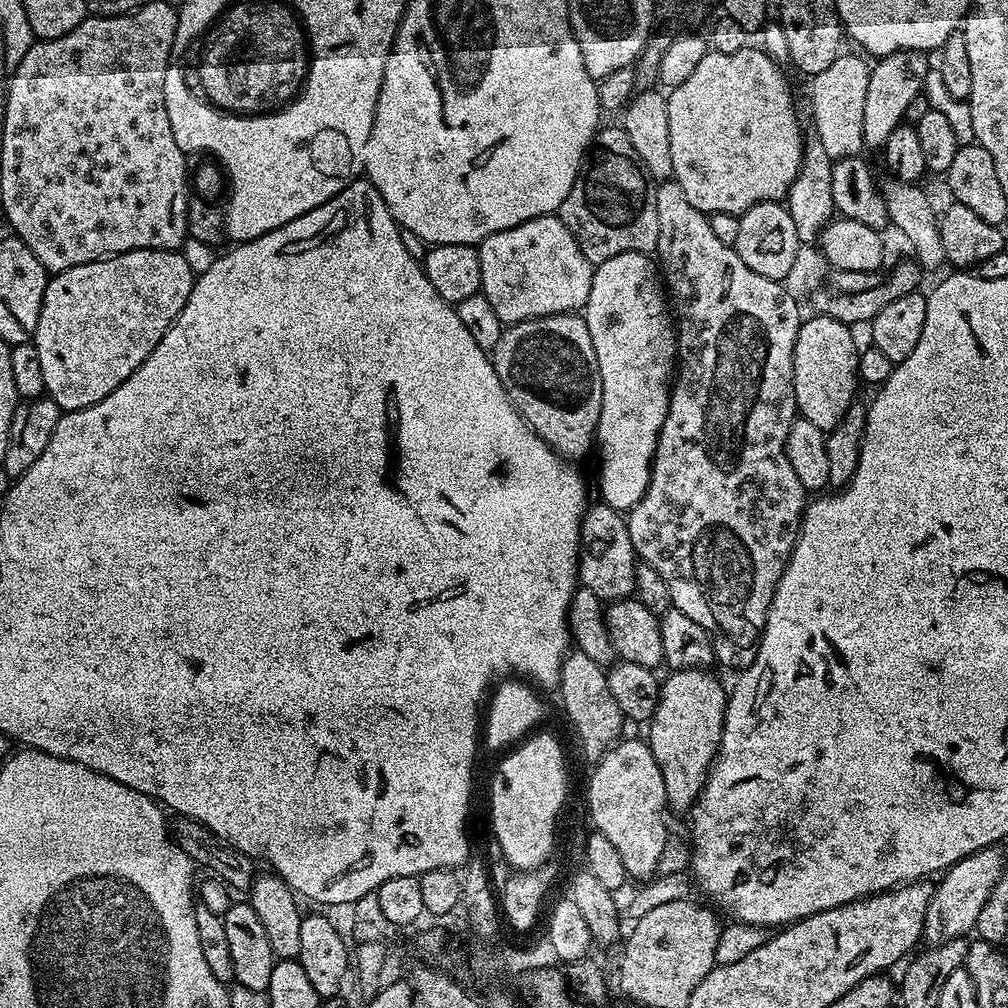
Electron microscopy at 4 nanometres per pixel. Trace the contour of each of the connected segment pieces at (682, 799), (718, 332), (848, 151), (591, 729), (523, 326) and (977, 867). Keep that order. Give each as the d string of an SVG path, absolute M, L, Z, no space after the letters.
M677 668L667 673L668 677L663 677L660 686L660 697L658 698L658 706L654 710L650 723L647 725L648 736L646 735L646 743L648 748L654 754L654 758L658 762L658 770L662 770L662 782L666 782L666 798L668 799L668 808L685 811L691 807L693 800L699 796L701 789L704 788L704 783L708 777L708 772L712 768L712 763L716 761L716 751L720 748L722 742L722 730L724 729L724 715L728 709L728 692L726 688L720 685L718 677L708 668Z
M665 180L656 184L656 205L658 206L658 242L655 255L658 257L658 268L662 273L671 307L678 317L676 334L678 371L674 376L666 422L662 422L658 446L652 459L652 473L650 482L646 486L646 494L642 494L640 501L630 509L626 516L630 542L634 542L637 557L643 563L654 566L654 570L658 570L659 576L666 581L666 586L670 589L672 607L682 610L682 614L687 614L689 618L694 618L694 622L698 622L698 626L706 630L706 634L712 640L715 663L717 665L720 663L724 668L743 670L749 668L756 657L756 647L760 645L760 636L764 632L768 607L796 545L806 507L806 493L802 482L798 482L798 474L794 474L794 466L790 466L790 458L786 458L784 453L790 426L798 419L792 375L794 374L794 342L798 338L802 315L800 316L800 308L796 305L795 298L783 288L785 285L781 281L771 280L762 274L754 274L754 270L750 270L750 266L746 266L746 262L738 258L733 245L721 242L714 235L708 216L694 210L694 205L687 200L686 193L682 190L682 186L678 186L676 180Z
M842 52L833 65L811 77L810 100L814 118L814 134L822 142L832 160L859 155L864 148L862 138L863 103L866 102L866 87L870 66L858 56Z
M579 650L569 651L560 668L559 692L564 699L564 712L586 755L599 758L621 739L620 731L626 727L626 721L622 710L618 710L618 702L614 702L614 694L610 694L605 665L594 662Z
M563 312L507 325L498 338L498 346L490 349L490 359L518 414L554 449L557 456L576 462L572 460L593 451L598 418L602 414L602 374L598 370L594 342L590 342L590 330L583 315Z
M993 846L978 850L962 858L939 877L940 885L937 883L932 889L922 935L925 941L928 939L929 945L967 937L969 935L967 932L971 933L975 929L978 914L982 914L982 906L986 904L986 898L990 898L998 878L1006 870L1002 849L1003 847Z

